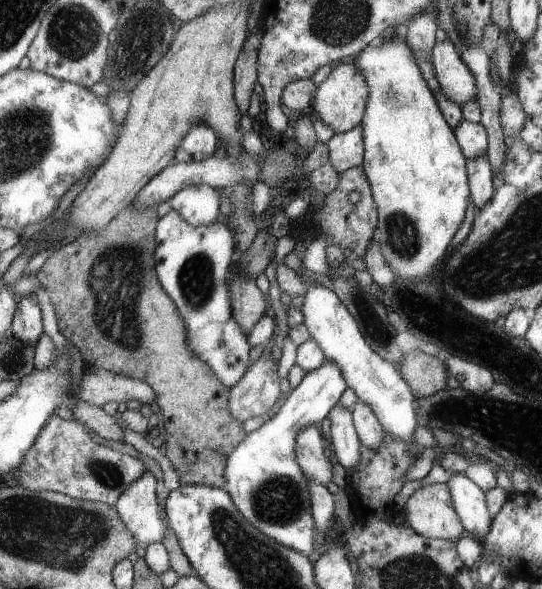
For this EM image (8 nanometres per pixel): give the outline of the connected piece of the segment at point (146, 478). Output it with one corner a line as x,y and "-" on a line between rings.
146,471
140,479
130,484
113,506
133,533
138,546
146,549
147,545
160,542
164,525
158,513
156,479
152,472

